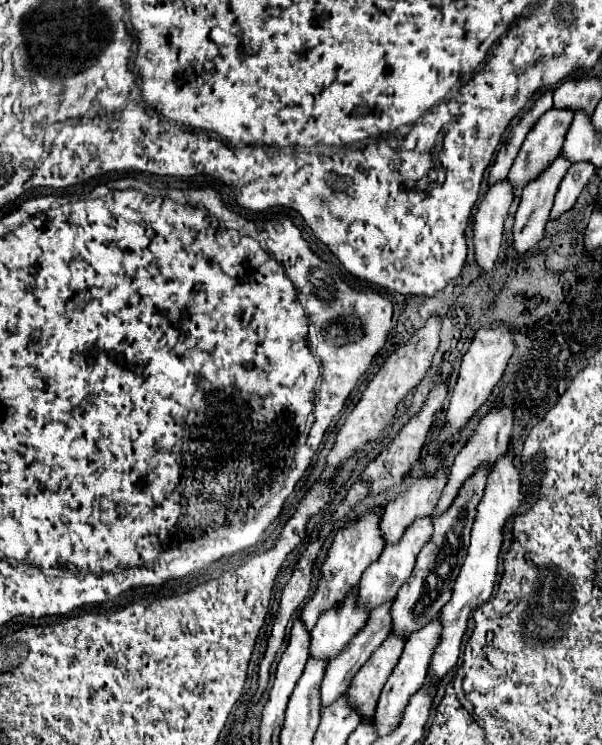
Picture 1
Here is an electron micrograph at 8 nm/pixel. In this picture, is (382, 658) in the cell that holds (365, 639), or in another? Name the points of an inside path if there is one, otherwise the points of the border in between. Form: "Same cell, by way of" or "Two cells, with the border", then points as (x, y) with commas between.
Two cells, with the border (347, 693), (351, 681), (358, 673), (358, 670), (362, 668), (370, 659), (370, 656), (378, 650), (379, 645), (391, 633)

